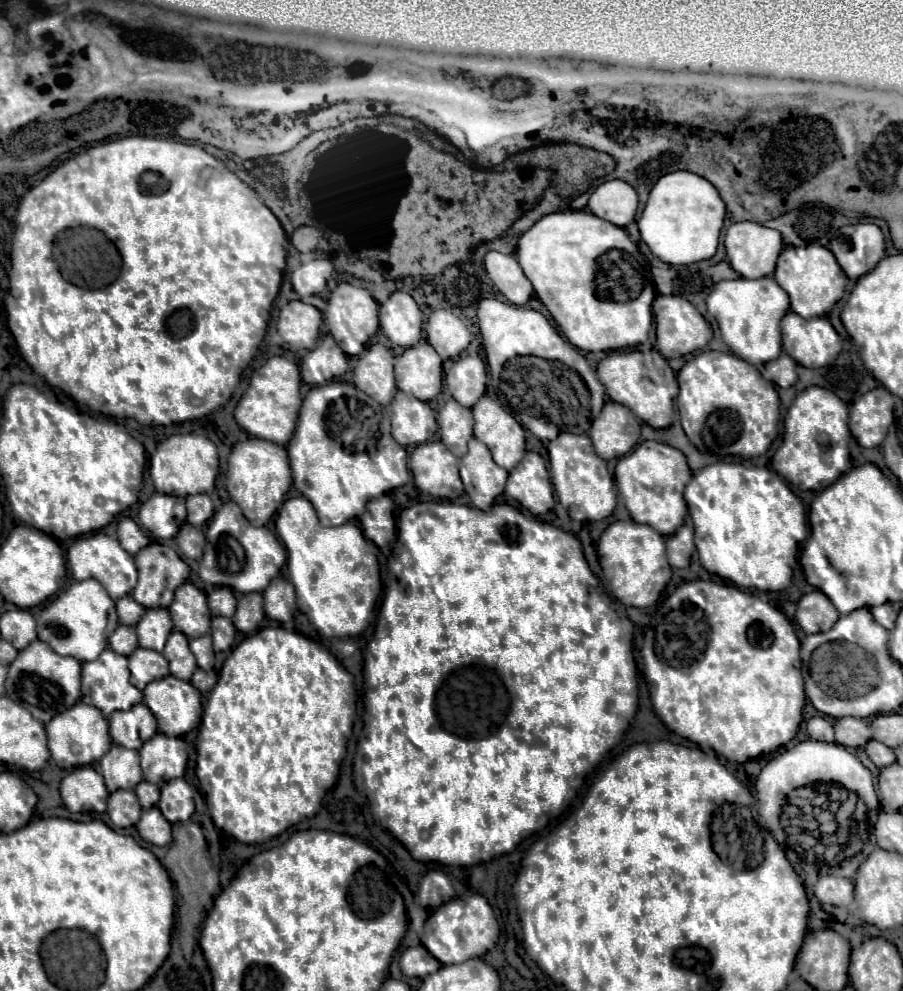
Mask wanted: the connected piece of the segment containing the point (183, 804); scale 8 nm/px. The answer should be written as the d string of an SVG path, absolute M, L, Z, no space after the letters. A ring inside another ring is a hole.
M179 778L179 780L169 780L165 786L161 786L161 800L159 800L159 810L163 816L173 824L173 822L185 822L195 810L193 804L193 792L195 788Z

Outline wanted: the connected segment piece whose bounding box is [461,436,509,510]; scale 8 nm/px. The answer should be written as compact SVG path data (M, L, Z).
M473 436L469 440L469 452L461 458L461 462L471 472L473 486L477 492L475 496L471 496L473 506L479 510L491 510L495 498L499 494L503 494L503 490L505 490L509 472L505 468L497 466L491 458L489 448Z

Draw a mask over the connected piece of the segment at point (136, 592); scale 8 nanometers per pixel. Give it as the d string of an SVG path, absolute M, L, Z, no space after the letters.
M151 542L147 548L137 552L135 562L137 562L137 572L139 572L139 582L133 588L133 596L145 608L167 608L173 600L175 590L189 578L189 566L177 556L177 552L157 542Z

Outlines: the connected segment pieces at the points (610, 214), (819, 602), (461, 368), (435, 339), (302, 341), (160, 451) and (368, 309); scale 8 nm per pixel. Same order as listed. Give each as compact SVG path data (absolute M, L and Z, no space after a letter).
M609 180L609 182L603 182L593 194L591 194L591 200L587 204L587 208L615 224L615 226L629 226L633 220L635 220L635 212L637 212L637 192L623 180Z
M815 590L799 600L795 620L805 634L815 634L831 630L839 620L839 612L823 592Z
M461 356L445 374L449 394L467 408L471 408L485 394L485 382L485 362L479 356Z
M433 310L427 320L427 340L435 352L447 360L459 356L471 342L467 326L449 310Z
M293 300L281 308L281 338L293 348L311 350L317 342L321 312L315 306Z
M173 434L157 444L155 454L149 462L149 472L157 492L185 498L189 494L209 494L215 486L219 456L215 444L207 436L199 434Z
M339 284L329 296L329 306L323 312L323 318L331 336L337 340L339 348L343 348L343 352L348 356L357 356L364 351L369 336L373 336L379 328L377 310L379 310L379 304L365 288L357 288L353 284Z

